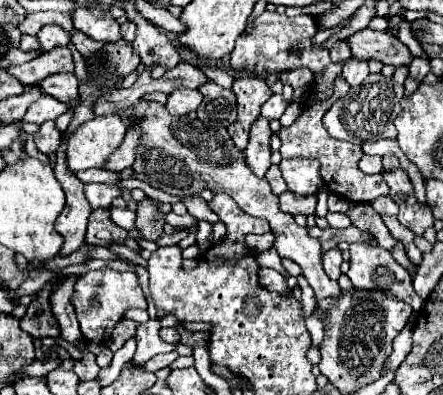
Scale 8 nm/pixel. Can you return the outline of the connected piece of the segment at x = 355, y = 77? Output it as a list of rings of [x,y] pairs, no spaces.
[[[356,58],[348,60],[348,62],[344,64],[344,70],[342,70],[342,78],[344,78],[350,86],[362,84],[362,80],[364,80],[368,74],[370,74],[370,72],[368,72],[368,62],[356,60]]]

